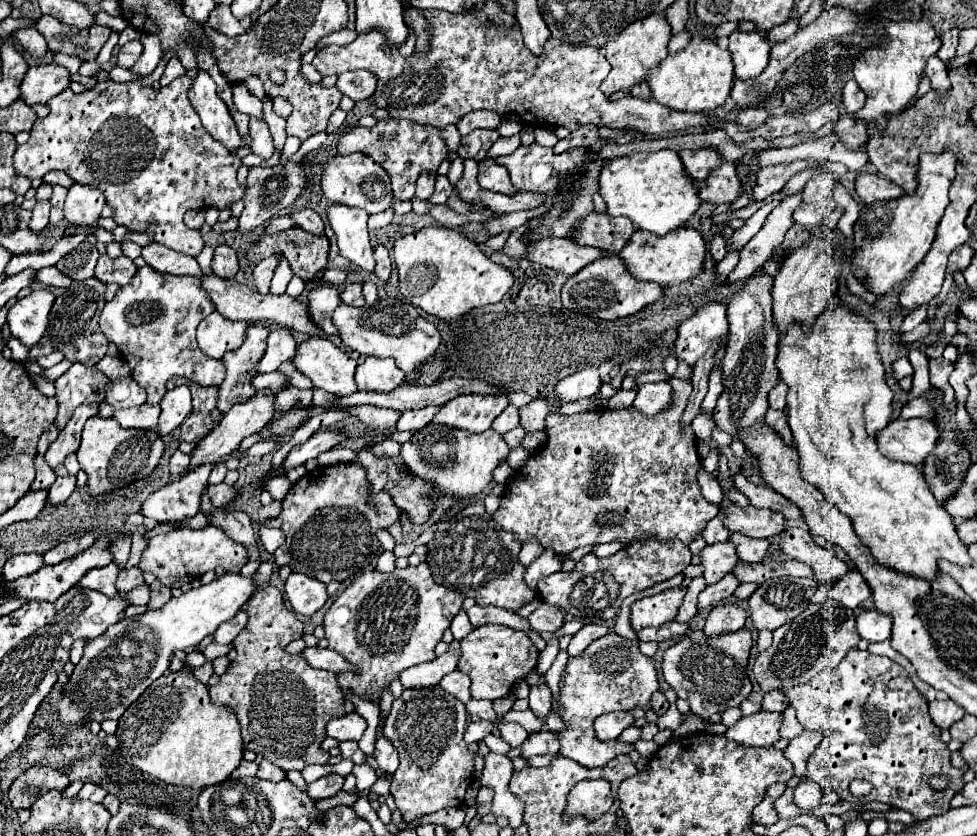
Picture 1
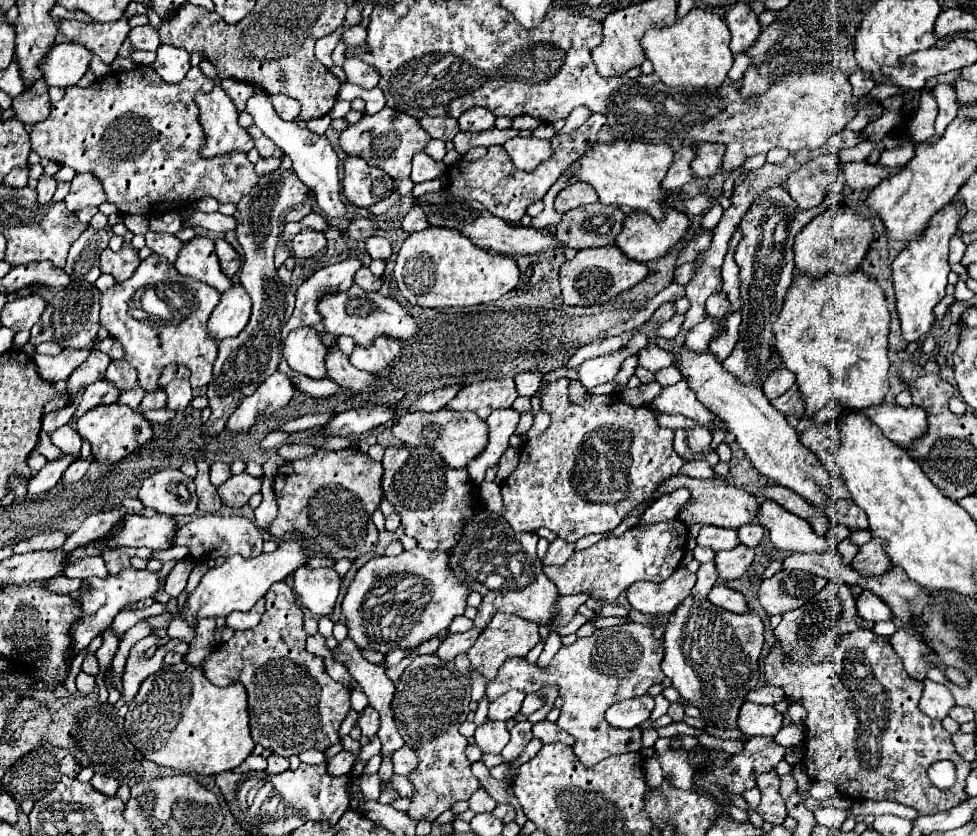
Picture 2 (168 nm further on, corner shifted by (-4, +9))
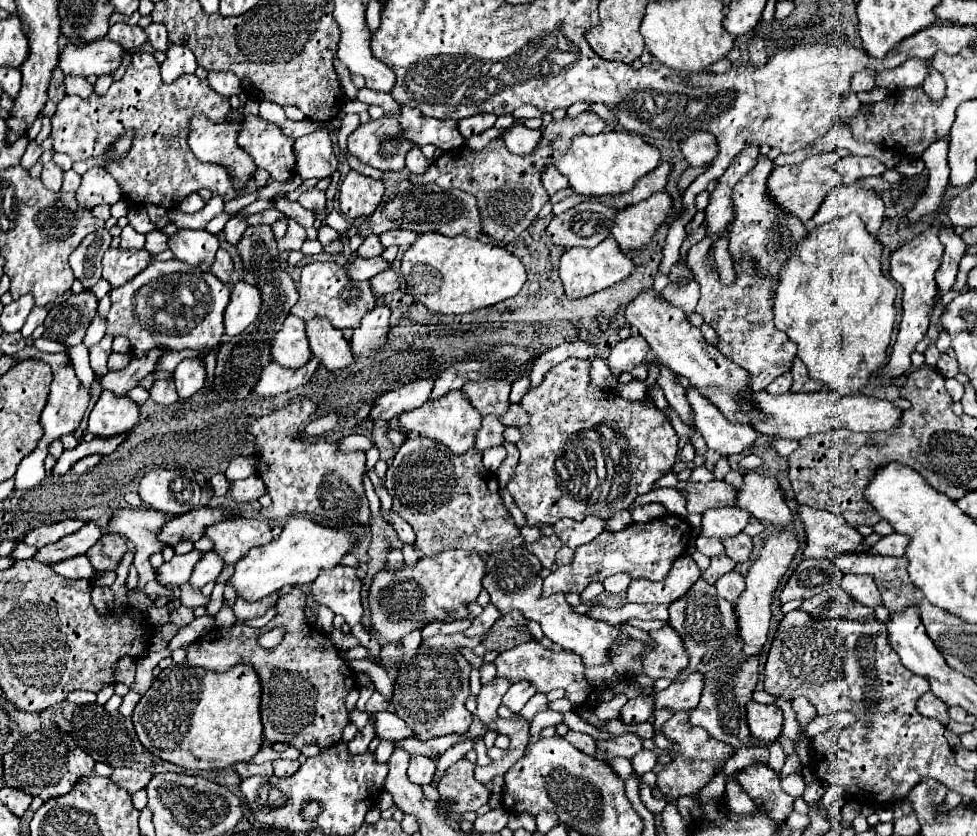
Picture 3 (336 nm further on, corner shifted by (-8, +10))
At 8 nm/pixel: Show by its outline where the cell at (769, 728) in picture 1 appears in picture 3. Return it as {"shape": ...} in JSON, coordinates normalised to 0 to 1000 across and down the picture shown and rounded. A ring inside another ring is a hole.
{"shape":[[[773,839],[765,841],[765,865],[769,879],[783,886],[793,886],[799,877],[801,853],[795,843],[779,843]]]}

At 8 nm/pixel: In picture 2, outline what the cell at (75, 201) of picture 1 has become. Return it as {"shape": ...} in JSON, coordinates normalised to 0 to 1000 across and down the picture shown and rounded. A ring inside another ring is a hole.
{"shape":[[[79,208],[73,215],[73,227],[67,237],[67,244],[73,254],[81,254],[89,246],[101,246],[103,242],[107,242],[107,227],[103,215],[99,215],[99,211],[95,208]]]}

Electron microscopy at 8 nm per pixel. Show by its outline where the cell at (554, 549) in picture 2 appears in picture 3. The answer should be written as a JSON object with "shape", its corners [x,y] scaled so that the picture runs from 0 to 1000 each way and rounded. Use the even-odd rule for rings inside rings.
{"shape":[[[607,616],[599,618],[597,623],[586,623],[586,621],[574,621],[566,628],[568,640],[574,645],[576,652],[589,657],[593,652],[603,650],[605,645],[609,645],[617,633],[619,633],[619,623],[611,621]]]}

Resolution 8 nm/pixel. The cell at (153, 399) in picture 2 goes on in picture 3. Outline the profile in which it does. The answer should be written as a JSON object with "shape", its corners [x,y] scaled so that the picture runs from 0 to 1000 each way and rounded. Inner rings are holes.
{"shape":[[[161,453],[157,458],[157,463],[153,465],[153,470],[155,470],[155,477],[165,487],[175,487],[183,477],[181,468],[179,468],[179,458],[169,456],[169,453]]]}

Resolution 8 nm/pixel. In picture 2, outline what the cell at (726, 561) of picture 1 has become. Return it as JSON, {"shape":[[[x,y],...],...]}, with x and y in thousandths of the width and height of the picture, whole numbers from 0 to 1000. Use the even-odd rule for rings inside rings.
{"shape":[[[720,629],[715,641],[713,641],[715,653],[730,656],[732,660],[736,658],[748,658],[756,653],[754,634],[752,632],[734,632],[734,629]]]}

